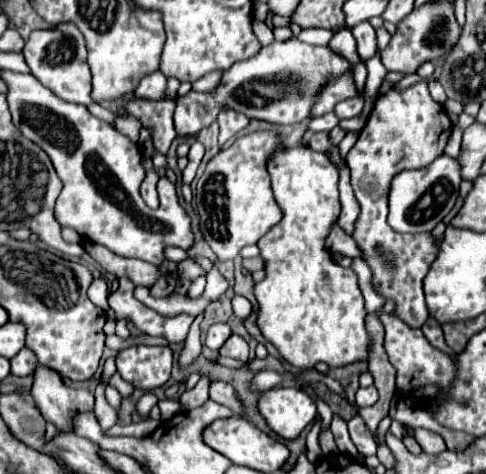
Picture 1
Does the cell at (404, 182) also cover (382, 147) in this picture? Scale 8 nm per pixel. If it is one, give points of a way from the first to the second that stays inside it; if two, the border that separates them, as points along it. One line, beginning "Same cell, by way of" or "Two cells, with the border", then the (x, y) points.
Two cells, with the border (388, 218), (389, 193), (394, 176), (397, 176), (398, 172), (403, 172), (407, 168), (426, 167), (436, 158)

